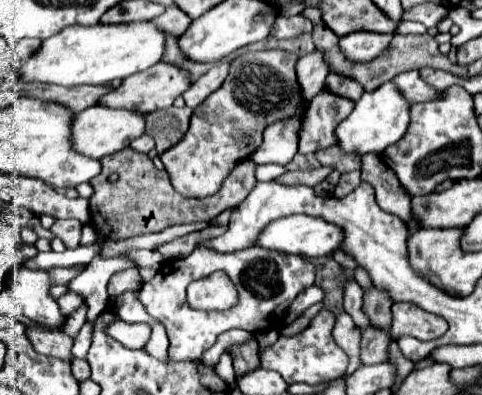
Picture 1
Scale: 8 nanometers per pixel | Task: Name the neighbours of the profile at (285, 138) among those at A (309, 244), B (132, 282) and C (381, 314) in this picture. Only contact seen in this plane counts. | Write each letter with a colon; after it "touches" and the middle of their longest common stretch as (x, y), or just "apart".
A: apart
B: apart
C: apart

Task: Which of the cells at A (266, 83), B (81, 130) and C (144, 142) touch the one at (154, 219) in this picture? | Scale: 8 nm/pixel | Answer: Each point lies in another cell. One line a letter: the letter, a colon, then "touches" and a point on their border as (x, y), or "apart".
A: touches (201, 197)
B: touches (114, 152)
C: touches (136, 150)

